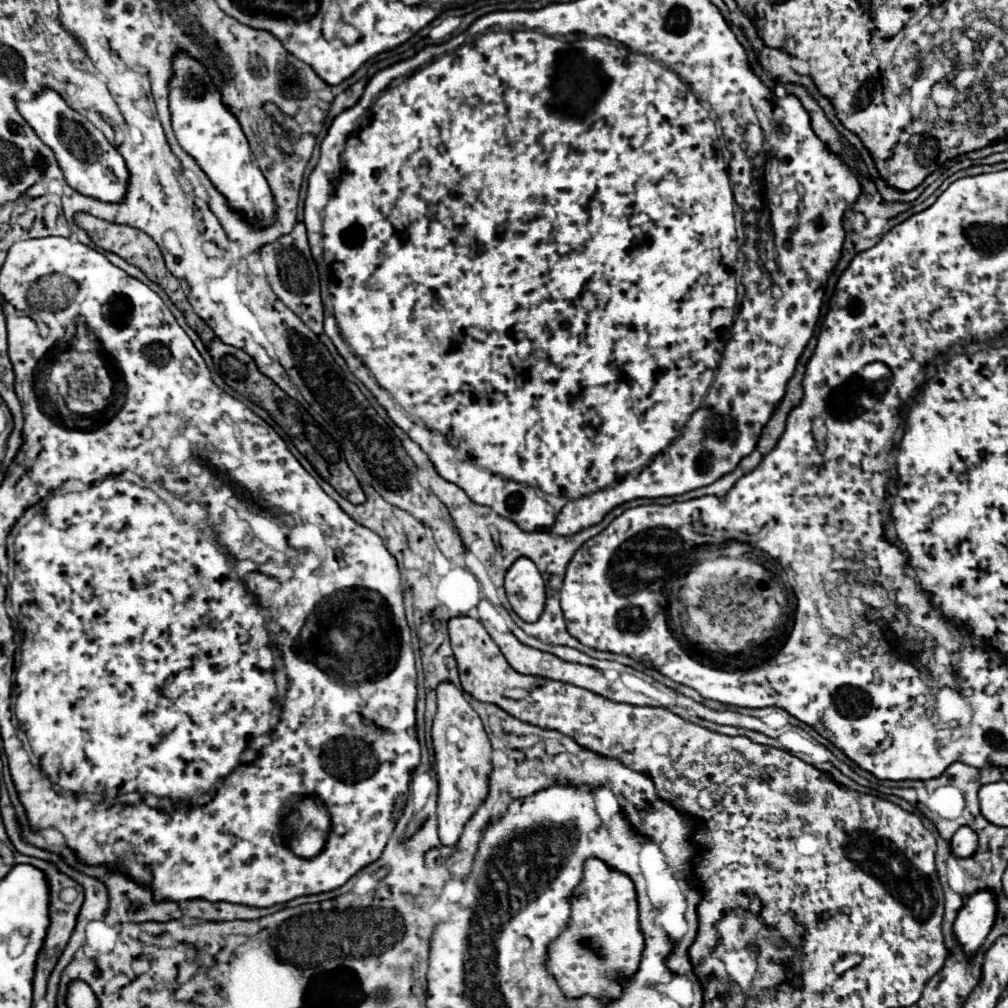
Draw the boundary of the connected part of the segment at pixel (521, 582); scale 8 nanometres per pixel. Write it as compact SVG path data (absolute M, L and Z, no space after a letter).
M519 558L507 570L505 592L511 608L525 620L537 622L545 610L545 582L541 572L529 558Z

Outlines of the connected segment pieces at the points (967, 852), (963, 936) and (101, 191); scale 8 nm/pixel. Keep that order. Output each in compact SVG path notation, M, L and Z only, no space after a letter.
M961 826L955 836L951 838L951 848L953 848L953 854L959 856L959 858L969 858L975 854L977 850L977 834L973 828L969 826Z
M989 890L975 892L967 898L953 924L955 938L965 950L967 958L971 958L981 948L983 940L987 938L995 922L995 916L997 916L997 904L995 896Z
M43 88L31 100L15 100L19 114L29 122L35 134L55 152L57 164L67 180L67 184L91 198L103 202L121 202L125 198L129 172L121 154L107 142L101 130L97 130L85 116L67 106L67 102L51 88Z

